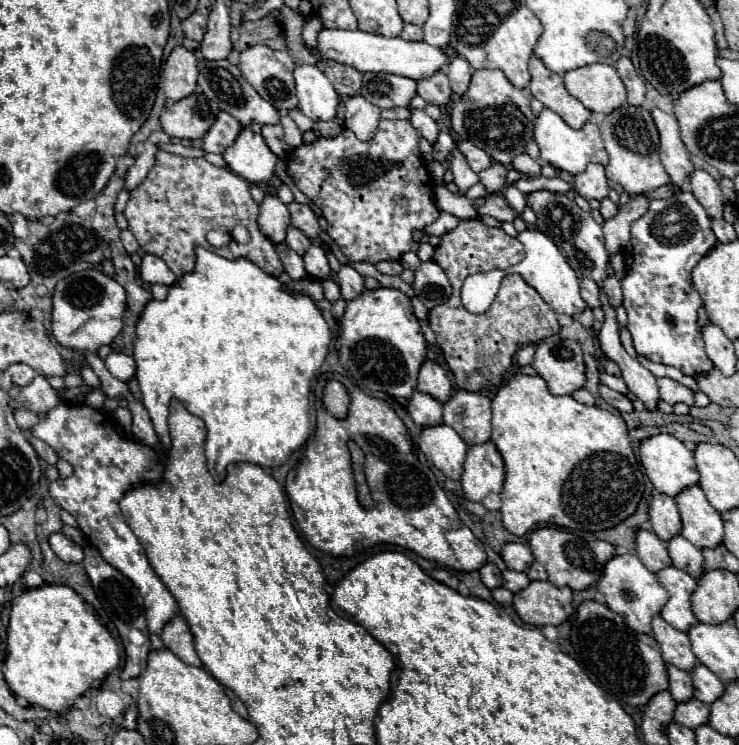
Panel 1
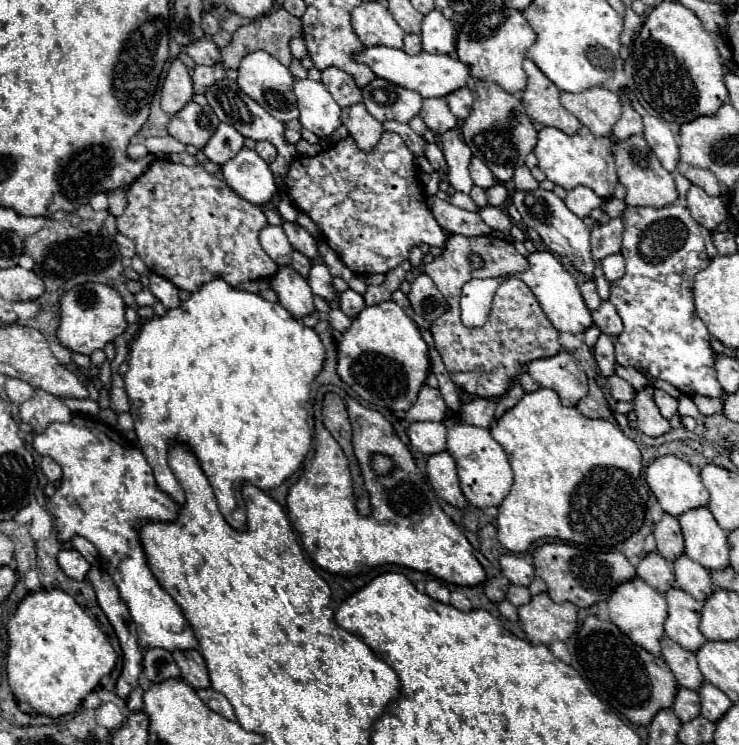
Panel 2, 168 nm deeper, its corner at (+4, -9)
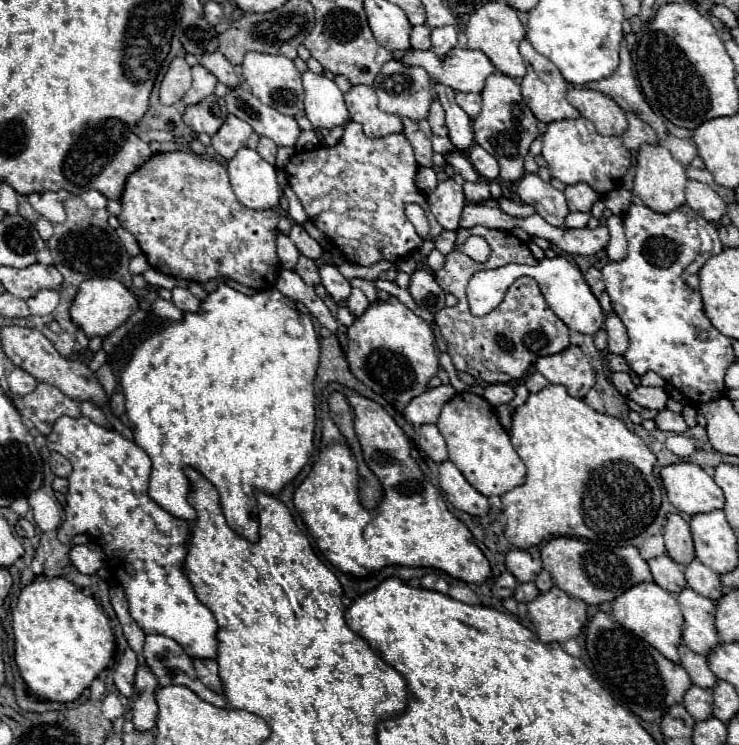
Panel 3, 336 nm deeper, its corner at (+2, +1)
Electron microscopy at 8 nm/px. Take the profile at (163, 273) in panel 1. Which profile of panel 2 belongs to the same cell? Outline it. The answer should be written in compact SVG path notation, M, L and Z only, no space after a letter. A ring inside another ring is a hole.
M151 275L149 277L149 287L153 291L153 295L167 307L167 309L175 309L181 305L179 301L179 289L167 281L165 277L159 277L159 275Z

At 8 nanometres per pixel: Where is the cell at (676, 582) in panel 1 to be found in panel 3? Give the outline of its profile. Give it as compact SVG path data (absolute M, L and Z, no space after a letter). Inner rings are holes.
M685 587L677 595L679 607L683 611L683 643L699 653L707 655L717 643L717 631L715 631L715 603L693 589Z

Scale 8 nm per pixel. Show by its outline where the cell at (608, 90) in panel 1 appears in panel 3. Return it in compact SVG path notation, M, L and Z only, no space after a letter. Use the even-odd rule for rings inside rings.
M571 87L567 91L567 101L585 117L589 119L601 135L623 135L627 129L625 111L605 93Z

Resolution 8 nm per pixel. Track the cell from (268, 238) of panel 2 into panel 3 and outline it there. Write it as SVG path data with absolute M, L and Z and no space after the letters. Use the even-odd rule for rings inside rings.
M277 233L277 255L279 255L279 261L281 261L283 269L293 269L295 267L299 251L285 233Z

